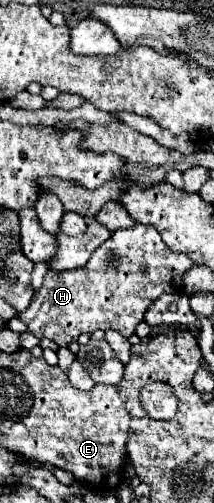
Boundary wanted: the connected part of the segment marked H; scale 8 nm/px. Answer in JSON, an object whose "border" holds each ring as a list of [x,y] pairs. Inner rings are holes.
{"border":[[[152,225],[120,229],[92,253],[84,267],[74,271],[48,269],[42,289],[34,293],[32,305],[20,313],[20,319],[28,325],[28,333],[38,339],[46,337],[60,347],[68,347],[78,335],[96,329],[114,329],[130,337],[156,297],[184,291],[182,277],[192,267],[194,263],[186,255],[168,249]],[[142,265],[146,265],[146,271],[142,271]]]}

